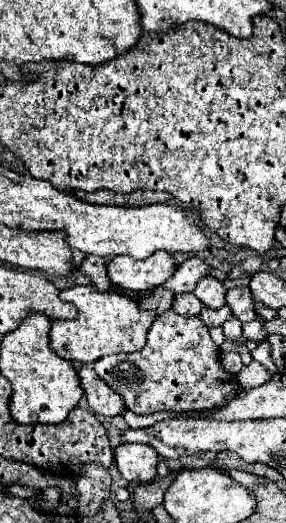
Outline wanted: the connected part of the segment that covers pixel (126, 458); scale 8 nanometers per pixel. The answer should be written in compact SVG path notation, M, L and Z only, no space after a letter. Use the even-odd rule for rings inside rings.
M123 443L115 449L115 463L127 481L149 483L157 477L159 455L153 447L141 443Z

